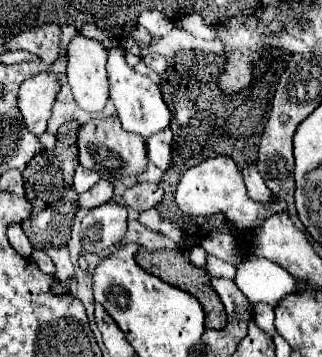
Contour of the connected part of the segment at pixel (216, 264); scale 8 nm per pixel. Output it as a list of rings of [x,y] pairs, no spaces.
[[[211,254],[205,260],[205,270],[214,277],[231,278],[231,280],[235,278],[235,266]]]

